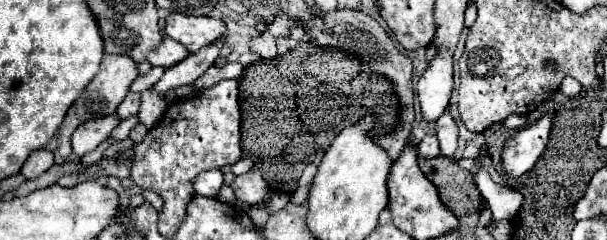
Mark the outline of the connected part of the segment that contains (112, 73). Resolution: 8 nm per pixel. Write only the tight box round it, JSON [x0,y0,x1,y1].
[58,54,138,158]

